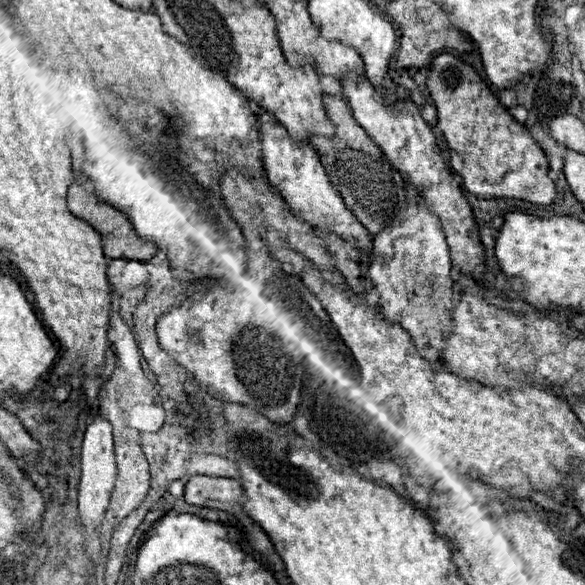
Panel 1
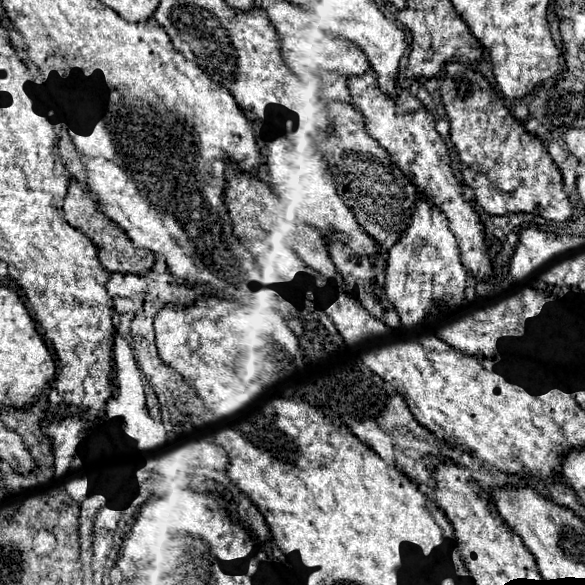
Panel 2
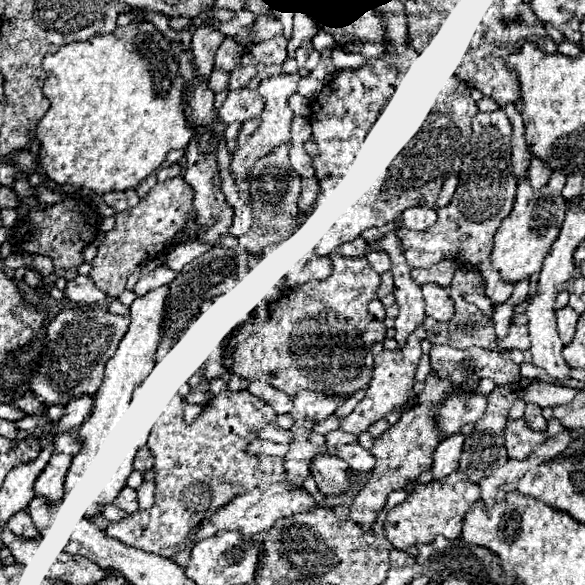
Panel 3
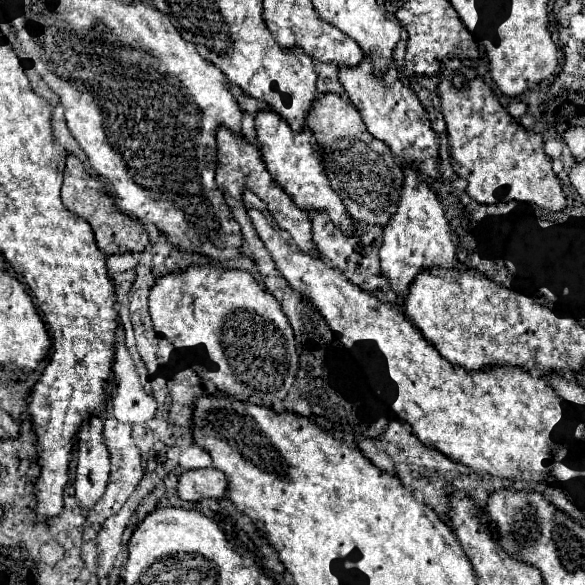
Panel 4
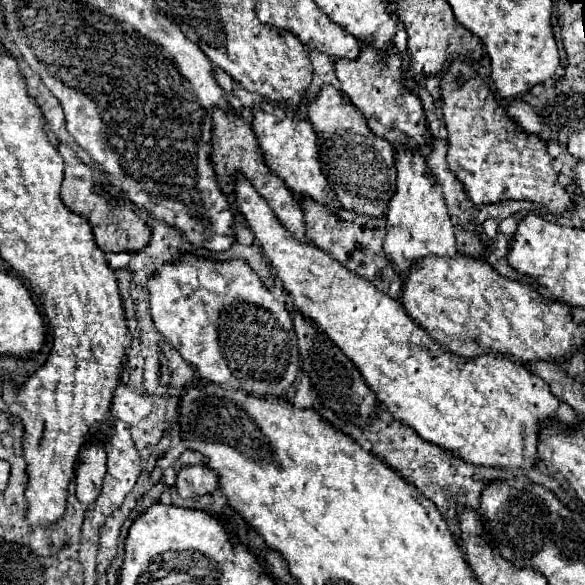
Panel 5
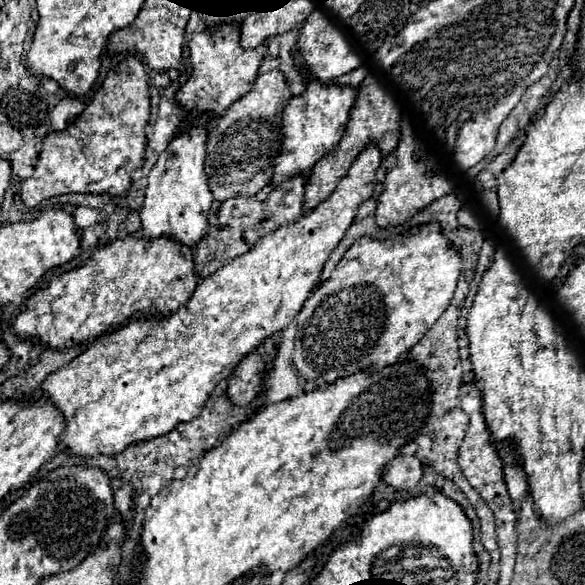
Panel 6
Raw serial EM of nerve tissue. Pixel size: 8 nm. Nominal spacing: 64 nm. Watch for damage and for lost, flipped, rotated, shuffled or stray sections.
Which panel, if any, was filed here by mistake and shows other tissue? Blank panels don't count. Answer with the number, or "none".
3

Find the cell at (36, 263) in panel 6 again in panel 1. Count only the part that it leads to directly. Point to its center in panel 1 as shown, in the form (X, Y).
(557, 263)

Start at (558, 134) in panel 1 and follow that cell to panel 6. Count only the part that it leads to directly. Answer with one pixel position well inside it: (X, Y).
(3, 140)

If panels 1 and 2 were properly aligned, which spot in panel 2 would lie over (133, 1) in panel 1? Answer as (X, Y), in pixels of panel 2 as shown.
(139, 18)

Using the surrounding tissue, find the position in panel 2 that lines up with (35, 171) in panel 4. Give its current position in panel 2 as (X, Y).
(37, 185)

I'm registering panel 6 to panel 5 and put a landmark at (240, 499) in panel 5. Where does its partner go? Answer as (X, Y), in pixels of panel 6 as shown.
(351, 494)

